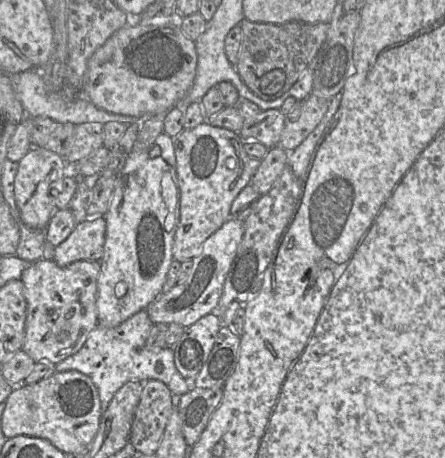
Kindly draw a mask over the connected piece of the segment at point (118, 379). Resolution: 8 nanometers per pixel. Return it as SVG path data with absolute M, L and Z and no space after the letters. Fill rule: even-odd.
M144 309L117 327L97 326L90 332L78 352L54 365L55 372L76 370L88 376L98 391L102 413L108 408L115 393L130 381L144 383L149 380L159 380L175 397L180 397L192 388L191 381L178 372L174 363L173 348L152 349L147 346L147 338L153 325Z

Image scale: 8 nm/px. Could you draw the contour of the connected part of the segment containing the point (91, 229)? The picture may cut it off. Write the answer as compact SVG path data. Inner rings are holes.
M105 217L87 218L77 223L67 239L54 248L53 260L60 267L82 260L100 262L104 252L106 229Z

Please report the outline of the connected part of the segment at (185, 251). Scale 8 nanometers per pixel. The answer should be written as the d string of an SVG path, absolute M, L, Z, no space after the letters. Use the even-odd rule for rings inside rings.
M204 121L195 128L184 129L173 138L176 173L180 189L179 220L174 236L173 258L179 262L196 257L204 242L231 216L232 203L237 194L250 184L261 160L249 156L243 149L239 133L216 127Z

